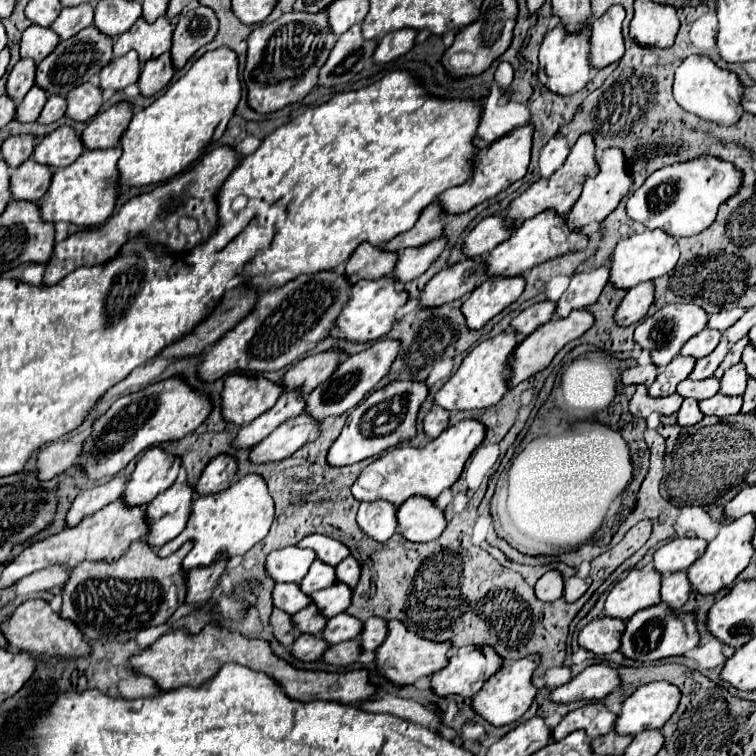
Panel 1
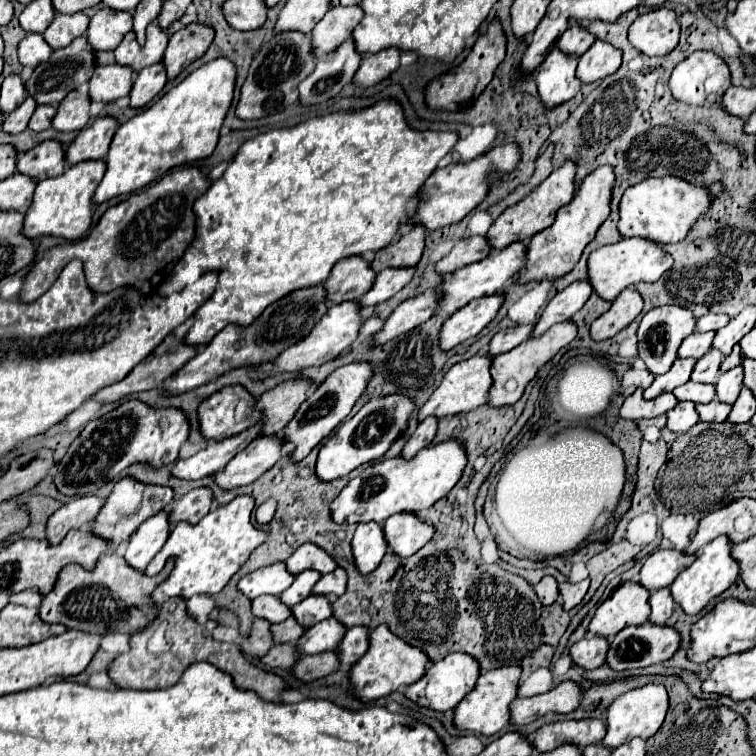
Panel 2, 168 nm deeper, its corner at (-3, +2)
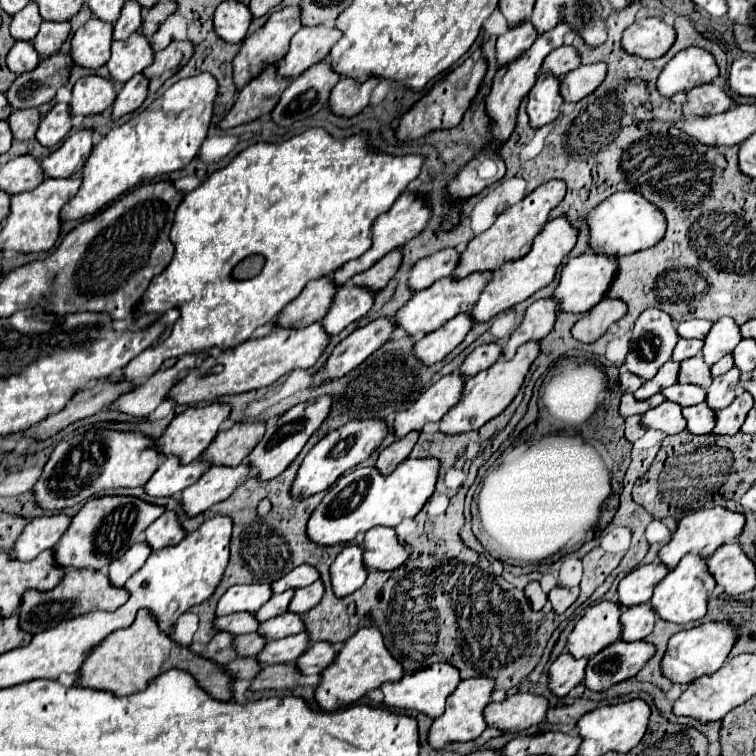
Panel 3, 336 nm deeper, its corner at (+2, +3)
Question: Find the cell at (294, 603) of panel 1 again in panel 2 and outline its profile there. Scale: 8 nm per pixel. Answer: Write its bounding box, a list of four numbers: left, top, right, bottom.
[252,594,290,624]

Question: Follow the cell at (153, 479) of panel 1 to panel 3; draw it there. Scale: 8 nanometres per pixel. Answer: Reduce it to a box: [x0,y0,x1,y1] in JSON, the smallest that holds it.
[53,497,165,571]

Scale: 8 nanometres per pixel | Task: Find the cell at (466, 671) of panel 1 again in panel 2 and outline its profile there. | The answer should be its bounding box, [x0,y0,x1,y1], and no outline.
[406,654,480,712]

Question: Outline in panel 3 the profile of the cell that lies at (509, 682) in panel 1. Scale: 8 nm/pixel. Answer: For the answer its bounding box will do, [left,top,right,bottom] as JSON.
[427,677,493,749]

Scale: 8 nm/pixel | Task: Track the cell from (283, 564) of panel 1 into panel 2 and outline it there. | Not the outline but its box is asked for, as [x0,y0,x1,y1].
[238,562,294,600]

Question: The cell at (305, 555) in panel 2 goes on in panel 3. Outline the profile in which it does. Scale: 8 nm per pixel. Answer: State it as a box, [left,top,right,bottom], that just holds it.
[271,565,319,595]

